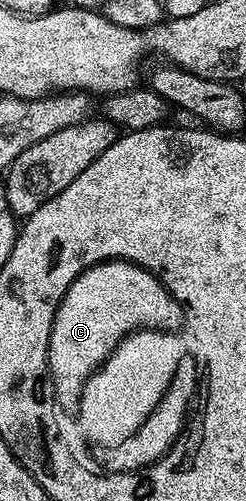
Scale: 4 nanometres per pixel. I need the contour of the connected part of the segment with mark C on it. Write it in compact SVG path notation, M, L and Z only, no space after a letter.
M108 261L82 271L69 285L53 321L47 350L47 370L52 387L55 388L55 399L64 409L75 409L79 406L82 387L86 381L113 353L115 347L127 335L143 328L158 328L161 331L178 332L184 326L181 305L171 297L163 282L151 275L144 267L126 261Z

